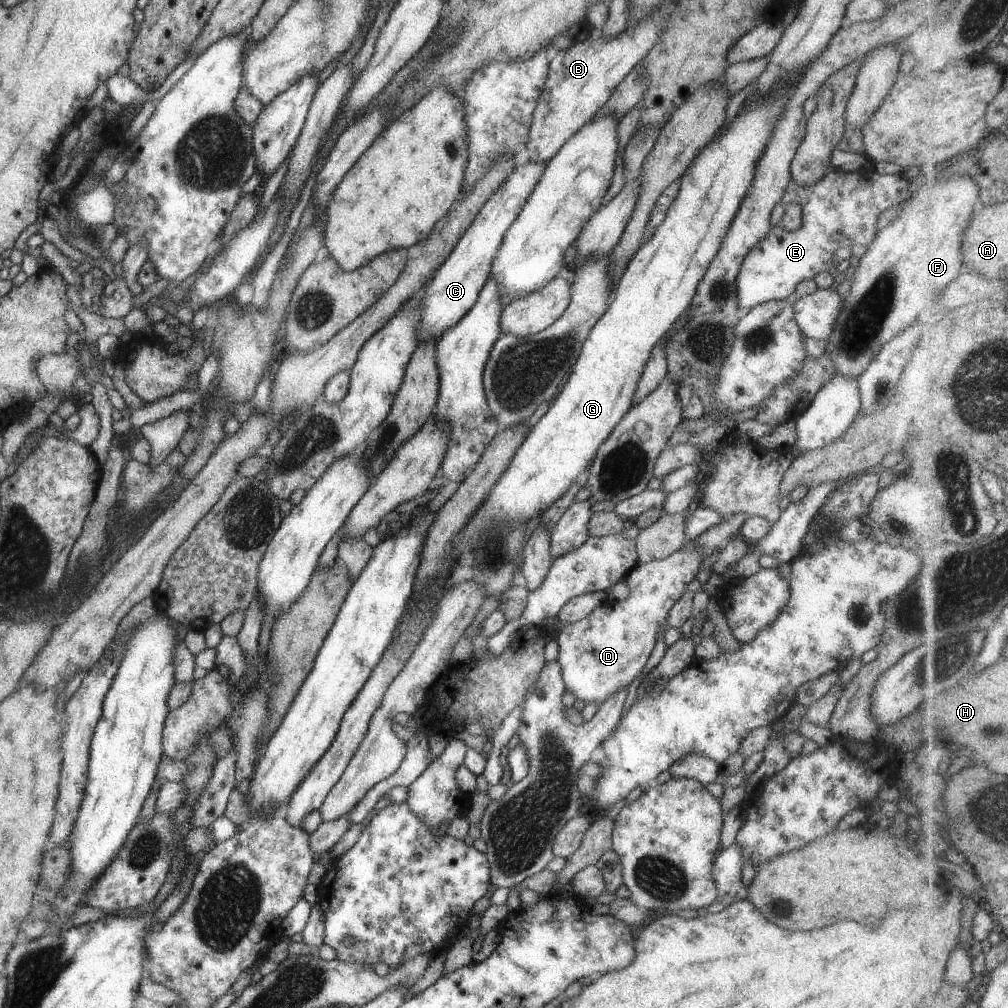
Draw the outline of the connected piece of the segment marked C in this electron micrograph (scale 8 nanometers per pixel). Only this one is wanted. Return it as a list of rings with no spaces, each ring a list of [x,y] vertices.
[[[547,162],[516,164],[513,171],[480,207],[472,224],[464,231],[448,258],[435,272],[426,286],[423,296],[423,313],[419,326],[419,342],[432,337],[438,340],[441,334],[454,326],[474,306],[480,290],[489,279],[493,260],[498,254],[510,225],[518,218],[540,178],[546,170]]]

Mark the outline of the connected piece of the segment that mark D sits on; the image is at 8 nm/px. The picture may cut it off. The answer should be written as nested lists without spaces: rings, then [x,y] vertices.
[[[686,541],[679,551],[659,561],[637,564],[627,577],[631,590],[628,598],[607,601],[587,617],[559,630],[557,659],[566,691],[572,691],[585,703],[598,701],[602,704],[617,690],[636,683],[656,644],[660,626],[667,626],[670,609],[687,590],[688,583],[696,578],[704,560],[694,541]]]

